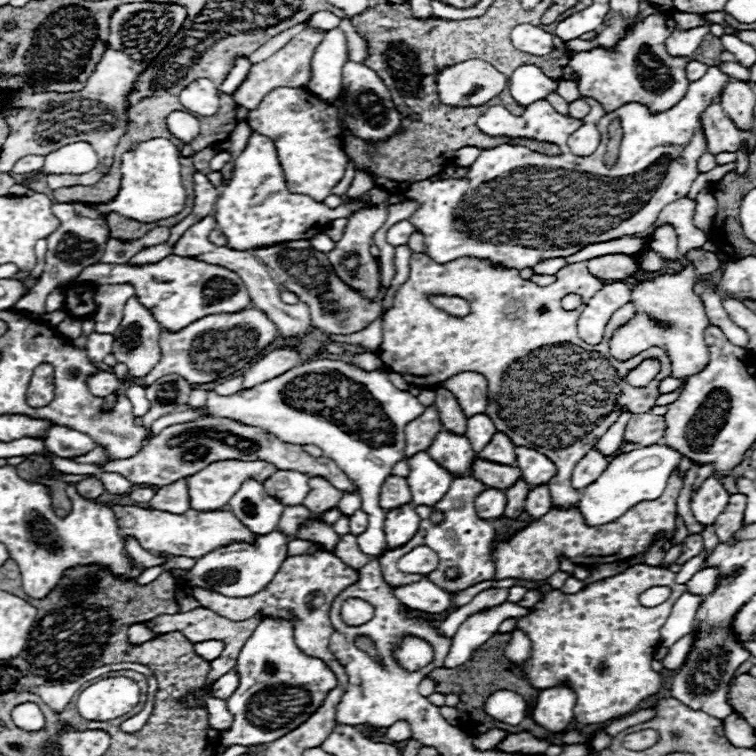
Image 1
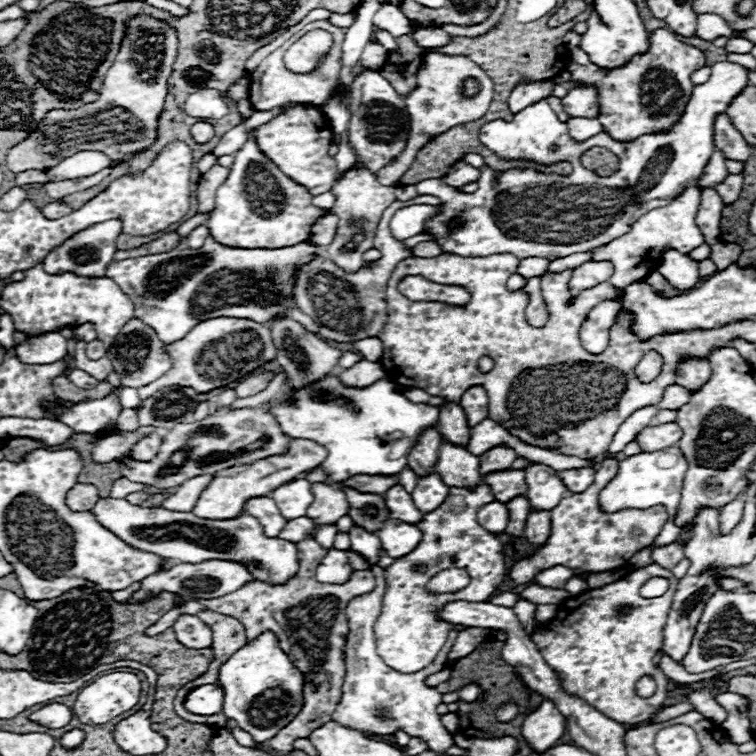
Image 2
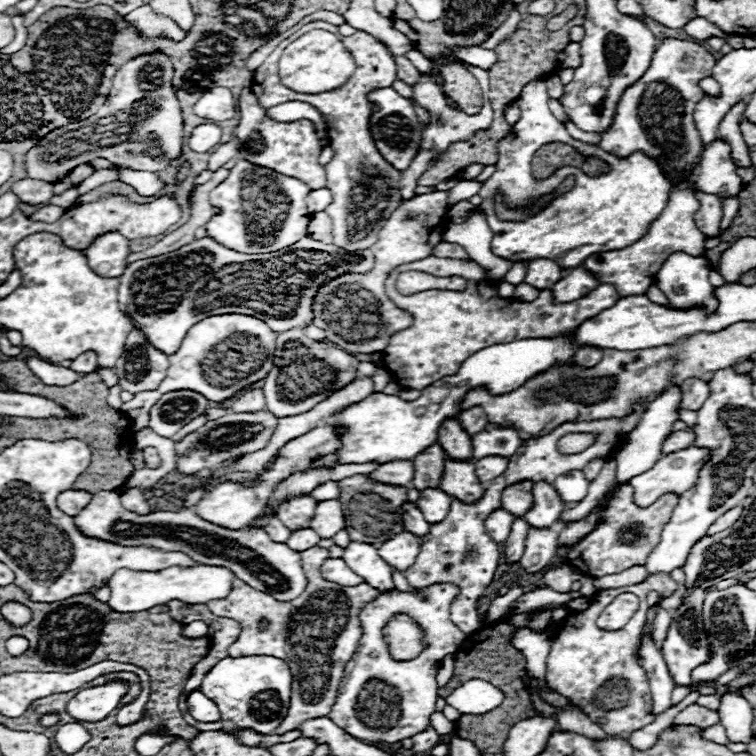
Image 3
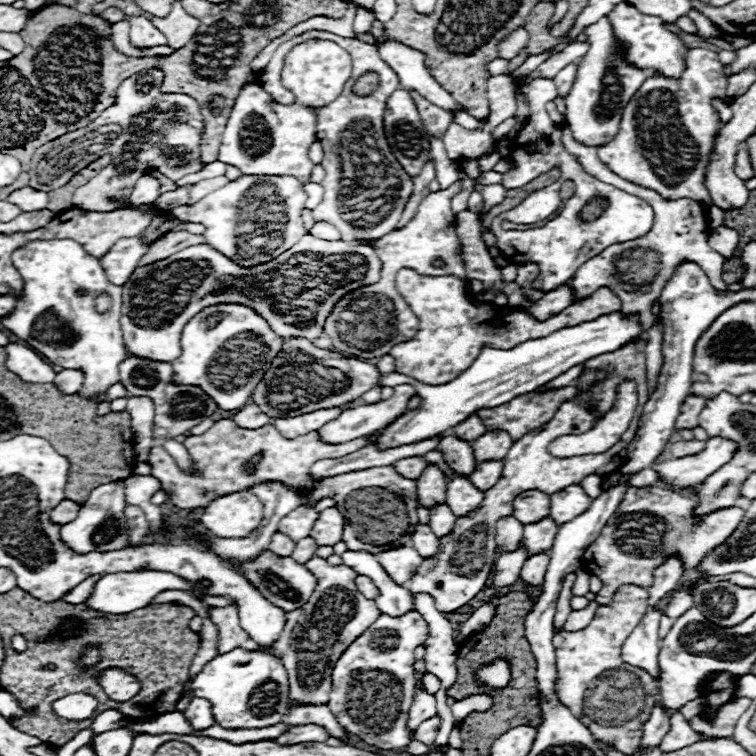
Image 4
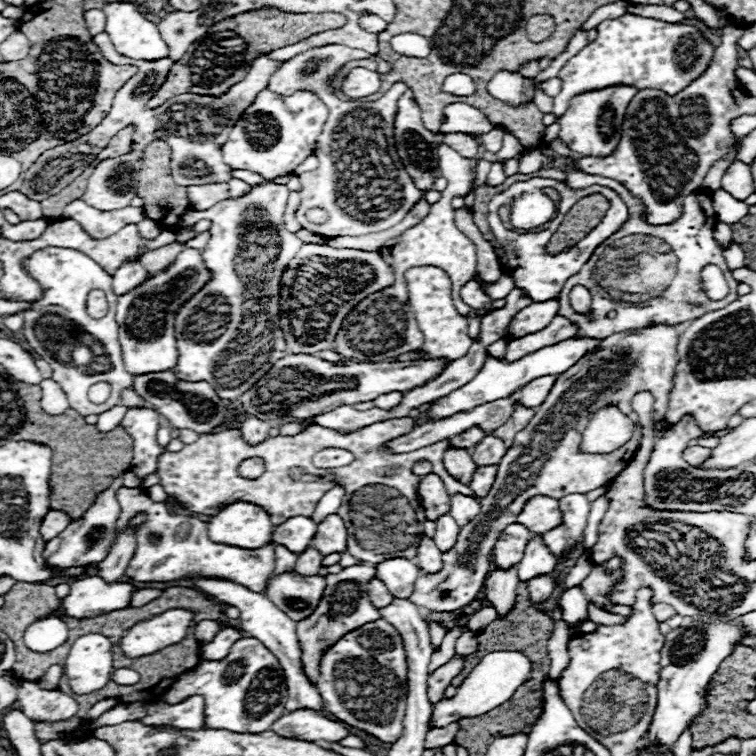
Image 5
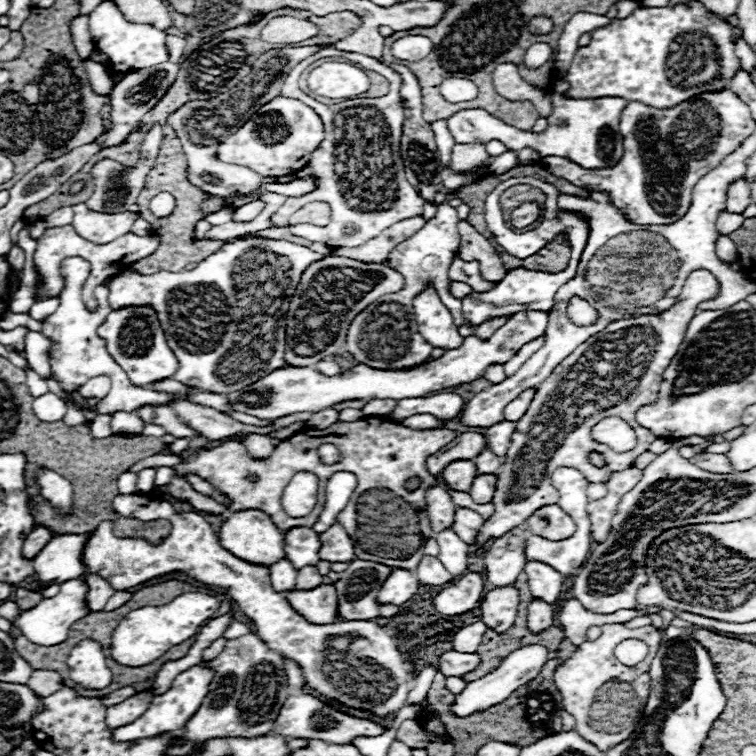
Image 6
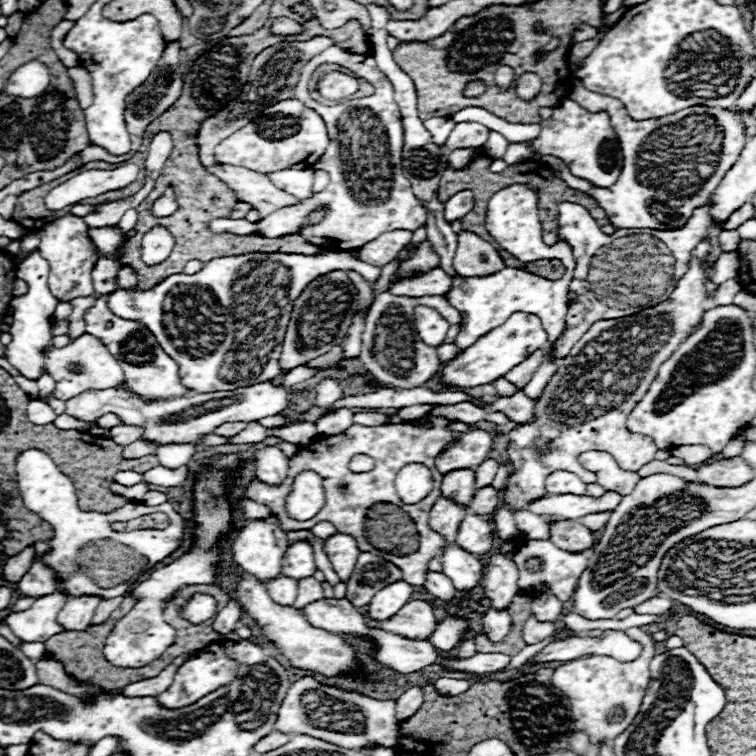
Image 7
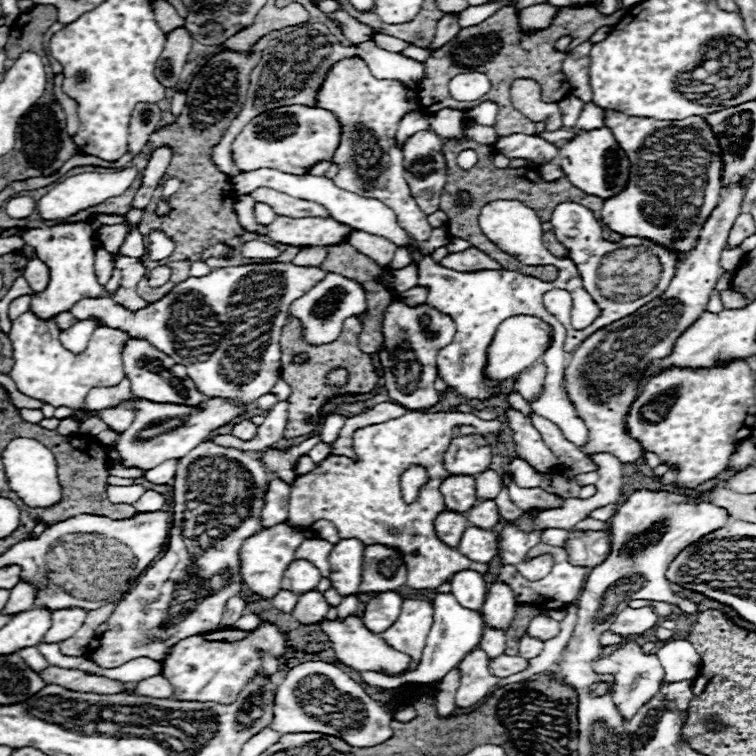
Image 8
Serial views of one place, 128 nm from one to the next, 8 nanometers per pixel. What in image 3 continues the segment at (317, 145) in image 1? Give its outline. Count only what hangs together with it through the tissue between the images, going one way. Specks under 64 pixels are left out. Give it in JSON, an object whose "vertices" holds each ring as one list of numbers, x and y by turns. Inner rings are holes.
{"vertices":[[250,88,242,90,240,96,240,124,234,130,234,136,240,140,240,156,252,164,272,168,284,176,292,176,308,184,312,190,324,188,326,184,326,166,318,162,322,152,320,140,316,136,314,124,310,120,292,120,292,122,276,122,276,120,260,120,260,106,254,104,254,94]]}

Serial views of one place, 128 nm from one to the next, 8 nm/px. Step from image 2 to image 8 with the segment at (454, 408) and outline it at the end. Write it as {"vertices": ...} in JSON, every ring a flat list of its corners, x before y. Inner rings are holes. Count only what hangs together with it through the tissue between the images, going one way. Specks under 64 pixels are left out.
{"vertices":[[448,476,440,484,440,492,444,494,446,508,454,512,466,512,474,506,474,502,478,502,474,476]]}

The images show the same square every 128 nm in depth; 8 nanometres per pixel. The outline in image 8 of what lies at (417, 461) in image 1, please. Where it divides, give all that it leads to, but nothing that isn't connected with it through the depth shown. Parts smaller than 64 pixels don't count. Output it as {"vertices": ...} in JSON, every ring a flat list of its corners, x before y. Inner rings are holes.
{"vertices":[[462,570,452,576,452,594,462,606,480,610,486,600,486,580,474,570]]}

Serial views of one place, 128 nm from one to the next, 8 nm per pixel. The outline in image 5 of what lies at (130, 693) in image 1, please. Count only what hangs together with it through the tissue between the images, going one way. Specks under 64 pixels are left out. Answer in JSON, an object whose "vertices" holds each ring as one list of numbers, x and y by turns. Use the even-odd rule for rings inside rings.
{"vertices":[[18,682,18,706,30,720,68,720,78,712,78,702,58,690,40,690,36,684]]}

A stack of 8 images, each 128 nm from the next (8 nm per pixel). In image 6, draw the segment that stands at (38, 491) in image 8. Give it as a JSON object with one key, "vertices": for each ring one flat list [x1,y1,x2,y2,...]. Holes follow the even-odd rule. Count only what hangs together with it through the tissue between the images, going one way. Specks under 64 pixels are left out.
{"vertices":[[42,470,36,480,42,488,42,496,50,500,54,506,60,506,60,508,72,506,72,484,66,478,58,476,52,470],[118,494,112,500,112,510,122,518,136,518,136,520,160,520,162,518,162,520,168,520,172,524,172,532,162,544,152,546,146,540,132,540,132,538,114,536,112,522,104,520,96,528,96,532,90,536,86,550,84,550,88,574,92,574,92,572,102,574,104,578,110,580,110,584,116,590,128,590,132,586,144,584,146,580,152,580,152,578,158,578,164,574,172,574,172,572,186,574,186,576,190,576,198,582,204,582,208,586,224,588,228,592,228,596,238,602,240,610,254,622,258,638,264,640,268,644,268,648,274,648,276,652,302,664,300,668,304,672,306,682,322,698,336,700,348,708,368,710,376,718,396,718,400,708,404,708,408,704,408,692,412,690,412,686,408,682,408,664,404,662,402,652,398,650,396,638,390,634,388,628,376,624,374,620,352,620,352,622,338,622,338,624,328,624,328,626,318,626,318,624,306,622,298,612,294,612,290,608,290,604,284,600,284,596,280,592,274,592,274,588,270,584,270,568,260,566,260,564,248,564,246,560,232,556,232,552,228,552,226,548,220,546,212,526,196,512,178,514,178,512,174,512,170,502,158,500,150,494]]}

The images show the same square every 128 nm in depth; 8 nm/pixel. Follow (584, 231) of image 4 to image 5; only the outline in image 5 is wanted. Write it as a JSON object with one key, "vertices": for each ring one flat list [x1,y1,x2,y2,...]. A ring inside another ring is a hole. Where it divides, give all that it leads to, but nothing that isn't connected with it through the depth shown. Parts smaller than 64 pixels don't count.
{"vertices":[[560,182,560,184,556,184,556,188,558,188,556,190,560,196,562,196,562,200,560,200,560,204,558,204,558,212,556,212,556,216,550,220,550,228,542,230,540,234,518,234,518,232,506,230,499,218,499,213,498,217,495,216,494,220,492,220,494,216,491,214,488,215,490,230,492,230,494,238,496,238,496,242,504,248,504,252,506,252,508,258,516,258,516,260,510,260,510,276,514,278,514,284,516,284,518,288,522,288,524,294,526,294,528,298,532,298,534,302,542,302,542,300,556,298,558,292,562,290,564,282,566,282,572,274,576,274,576,272,586,264,586,260,590,260,590,256,594,254,594,248,598,248,598,244,602,244,602,240,610,238,614,232,618,232,618,230,622,228,622,224,630,218,630,210,628,210,628,206,624,204,624,200,622,200,612,188,608,188,608,186,598,186,598,184,594,184,594,186,588,186,588,188,572,190,566,182],[596,192,604,194,604,196,612,202,612,204,610,204,610,210,606,212,606,216,602,218,602,222,600,222,596,228,592,228,580,242,572,244,572,246,566,248,564,252,560,252,560,254,548,254,548,252,546,252,546,244,548,244,548,240,552,238,552,234,558,230,558,226,562,224,566,212,570,212,570,208,572,208,580,198,590,196,590,194,596,194]]}

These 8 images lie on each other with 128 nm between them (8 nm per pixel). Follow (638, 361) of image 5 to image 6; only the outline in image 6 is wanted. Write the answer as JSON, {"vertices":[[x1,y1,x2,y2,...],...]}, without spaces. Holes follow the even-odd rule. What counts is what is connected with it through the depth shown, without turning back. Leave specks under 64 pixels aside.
{"vertices":[[696,270,688,276,678,304,656,316,640,316,630,320,618,320,610,324,600,334,592,336,580,344,566,360,562,360,554,372,538,386,538,392,526,410,526,414,516,422,516,432,512,434,510,450,500,466,496,492,494,492,494,514,484,520,472,550,480,550,490,538,506,534,510,528,520,526,532,512,548,504,556,504,559,492,550,485,550,474,556,468,570,466,584,474,588,482,602,482,614,472,634,466,634,460,648,450,654,442,654,434,636,422,636,410,658,400,658,388,662,384,664,370,678,352,686,328,698,304,718,296,720,284,714,282,710,272],[604,416,618,416,632,424,638,436,638,444,630,452,614,452,604,444,590,438,590,426,594,426],[598,452,604,456,606,466,596,468,588,454],[544,456,550,456,544,470],[470,566,466,574,454,578,444,588,432,590,432,604,440,614,454,616,472,610,480,600,484,592,484,578,478,572,472,572]]}

